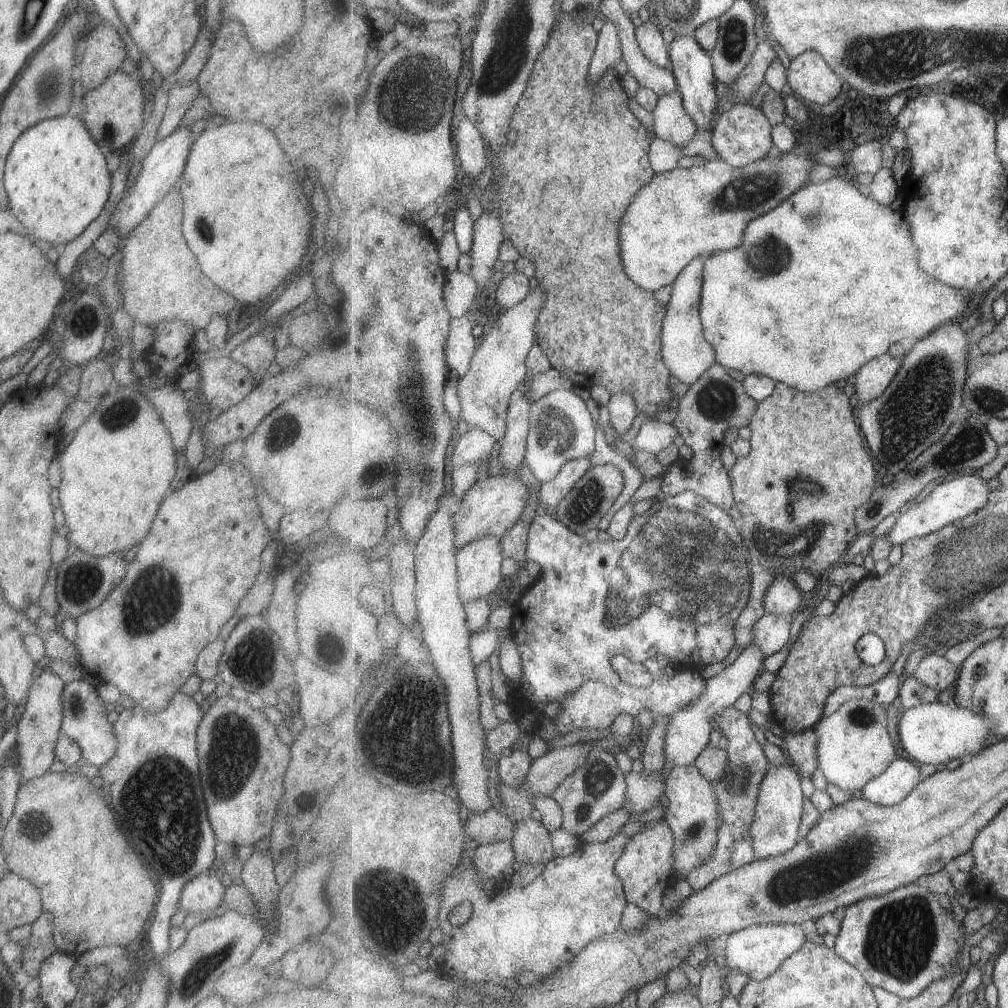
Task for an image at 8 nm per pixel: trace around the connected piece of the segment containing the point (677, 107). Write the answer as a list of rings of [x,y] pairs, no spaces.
[[[679,89],[660,97],[653,114],[655,136],[677,146],[686,145],[700,133],[694,118],[684,107],[684,100]]]

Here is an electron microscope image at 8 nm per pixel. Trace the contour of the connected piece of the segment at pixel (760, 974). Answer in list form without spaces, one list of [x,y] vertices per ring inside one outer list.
[[[793,923],[753,925],[729,935],[726,940],[725,972],[741,971],[751,980],[762,981],[774,973],[784,960],[801,950],[809,940],[803,926]]]

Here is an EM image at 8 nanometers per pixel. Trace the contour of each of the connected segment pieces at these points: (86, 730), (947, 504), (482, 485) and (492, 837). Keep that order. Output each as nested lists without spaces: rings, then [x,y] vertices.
[[[73,680],[64,684],[62,690],[62,723],[60,730],[79,746],[83,762],[100,767],[113,755],[116,736],[112,724],[107,722],[105,703],[97,695],[97,688],[85,680]]]
[[[961,474],[956,478],[949,477],[939,482],[938,486],[924,500],[912,503],[909,509],[905,508],[904,513],[897,514],[898,518],[886,535],[894,545],[903,545],[911,539],[940,531],[948,524],[981,510],[988,503],[991,493],[992,489],[989,488],[986,480],[975,474]]]
[[[502,473],[485,480],[477,480],[464,496],[459,510],[456,509],[456,547],[461,550],[467,543],[483,535],[502,537],[512,529],[528,506],[530,490],[521,478]]]
[[[497,809],[484,813],[468,812],[464,832],[479,845],[511,841],[514,839],[515,822]]]

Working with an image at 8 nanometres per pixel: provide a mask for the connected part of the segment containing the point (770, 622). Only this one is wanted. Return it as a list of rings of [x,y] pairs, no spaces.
[[[795,613],[787,615],[767,614],[754,628],[754,642],[761,645],[766,652],[766,656],[779,652],[791,638],[791,628]]]

